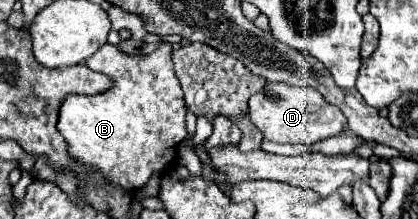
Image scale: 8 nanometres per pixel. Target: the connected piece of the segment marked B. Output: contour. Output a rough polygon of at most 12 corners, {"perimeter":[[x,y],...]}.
{"perimeter":[[172,48],[84,64],[112,76],[60,106],[68,156],[126,192],[176,166]]}

